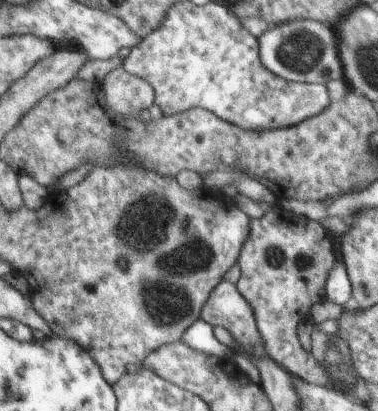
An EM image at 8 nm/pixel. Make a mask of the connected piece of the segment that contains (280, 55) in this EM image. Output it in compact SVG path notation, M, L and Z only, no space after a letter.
M296 18L272 25L258 37L258 49L261 51L262 64L288 82L326 84L344 77L337 31L313 18Z

